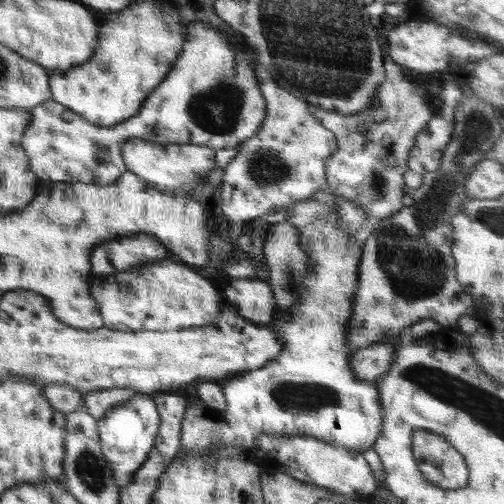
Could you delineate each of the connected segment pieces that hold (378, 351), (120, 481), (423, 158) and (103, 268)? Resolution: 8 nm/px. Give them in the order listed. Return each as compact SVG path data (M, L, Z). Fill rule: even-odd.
M372 344L358 349L350 356L350 369L354 371L356 377L374 381L392 368L394 356L396 356L395 344Z
M136 394L132 400L122 405L113 406L97 424L101 452L112 468L112 477L118 488L127 486L146 461L148 454L155 446L155 439L159 432L160 415L158 407L152 400L153 395Z
M438 114L434 115L418 132L410 148L408 169L421 175L426 172L436 172L440 168L440 160L452 138L452 132L454 132L454 122L448 122Z
M142 234L109 239L106 244L96 244L90 252L91 272L98 278L162 260L168 260L168 249L156 237Z

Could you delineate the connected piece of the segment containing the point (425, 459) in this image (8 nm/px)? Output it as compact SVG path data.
M430 431L413 435L413 454L418 469L442 490L466 487L469 471L463 457L443 437Z

